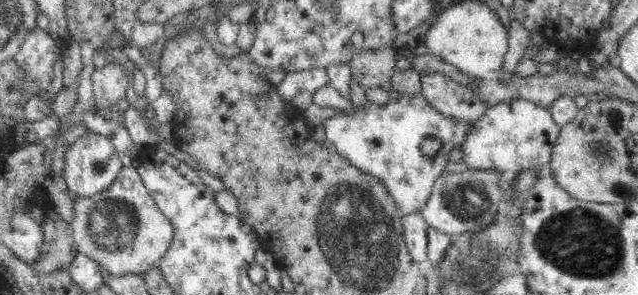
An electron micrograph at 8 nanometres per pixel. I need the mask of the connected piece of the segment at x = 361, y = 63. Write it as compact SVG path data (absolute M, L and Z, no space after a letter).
M385 47L377 51L361 51L350 61L353 81L364 88L382 87L391 81L395 71L395 47Z

